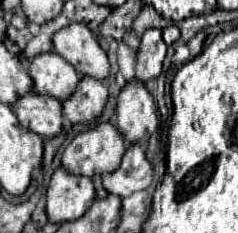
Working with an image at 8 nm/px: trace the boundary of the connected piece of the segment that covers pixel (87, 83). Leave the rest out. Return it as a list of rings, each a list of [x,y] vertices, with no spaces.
[[[82,78],[76,92],[62,104],[64,116],[72,124],[90,124],[98,120],[106,108],[108,86],[94,78]]]

